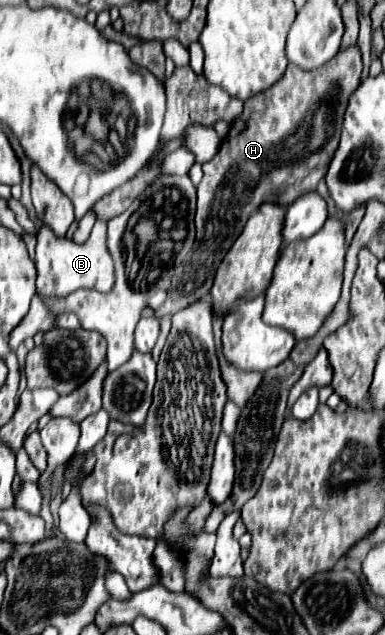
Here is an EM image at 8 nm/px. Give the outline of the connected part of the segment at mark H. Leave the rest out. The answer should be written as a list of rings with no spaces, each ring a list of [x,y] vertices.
[[[352,45],[318,71],[302,71],[288,65],[274,87],[246,99],[242,115],[234,119],[218,153],[202,165],[204,179],[198,185],[196,243],[178,267],[166,303],[156,309],[158,317],[176,313],[210,293],[218,263],[222,263],[226,251],[242,233],[246,219],[264,201],[286,209],[294,199],[316,189],[338,147],[342,115],[350,93],[360,83],[362,67],[360,47]]]

